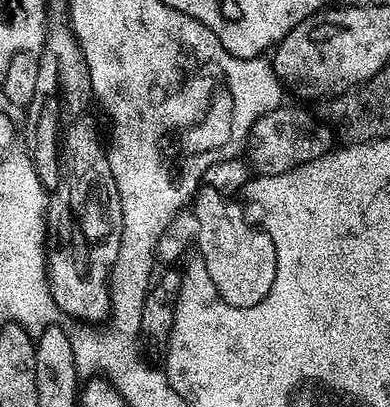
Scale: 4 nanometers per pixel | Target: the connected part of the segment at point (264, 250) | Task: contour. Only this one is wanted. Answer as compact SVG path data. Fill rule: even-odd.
M211 183L200 184L195 191L191 214L198 223L196 248L205 261L206 273L213 282L213 287L226 304L234 308L256 307L269 293L276 276L276 250L267 232L258 226L253 227L248 221L242 207L236 200L226 197Z

